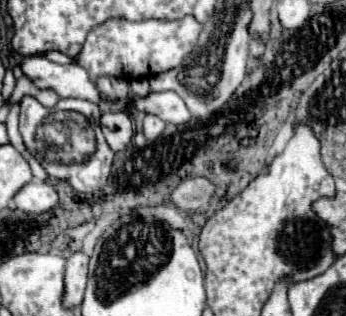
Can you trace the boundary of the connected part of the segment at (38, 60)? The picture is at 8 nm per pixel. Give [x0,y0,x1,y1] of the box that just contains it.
[19,55,105,107]

